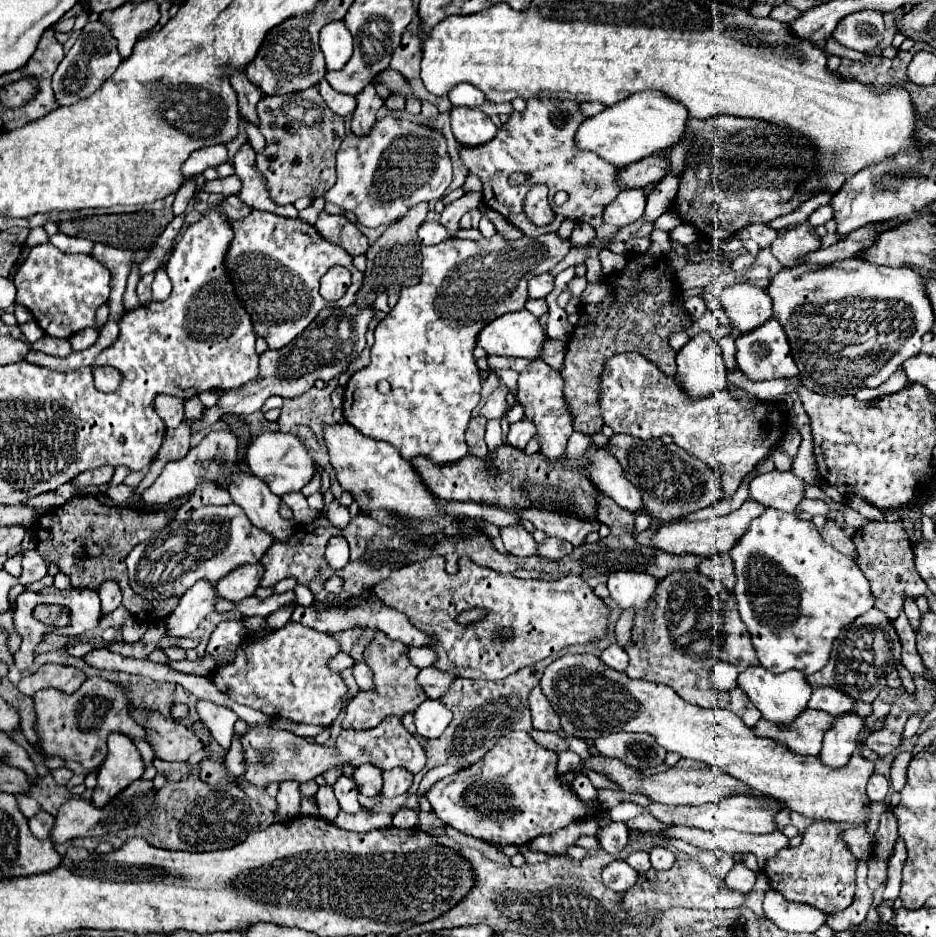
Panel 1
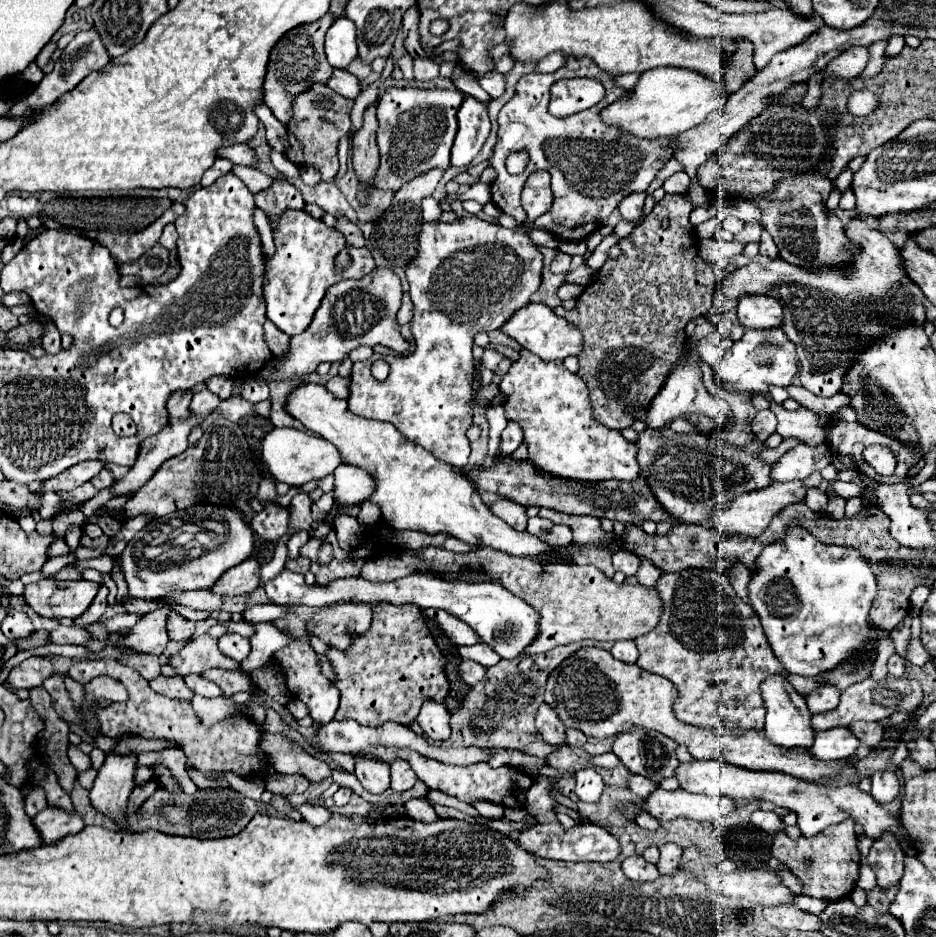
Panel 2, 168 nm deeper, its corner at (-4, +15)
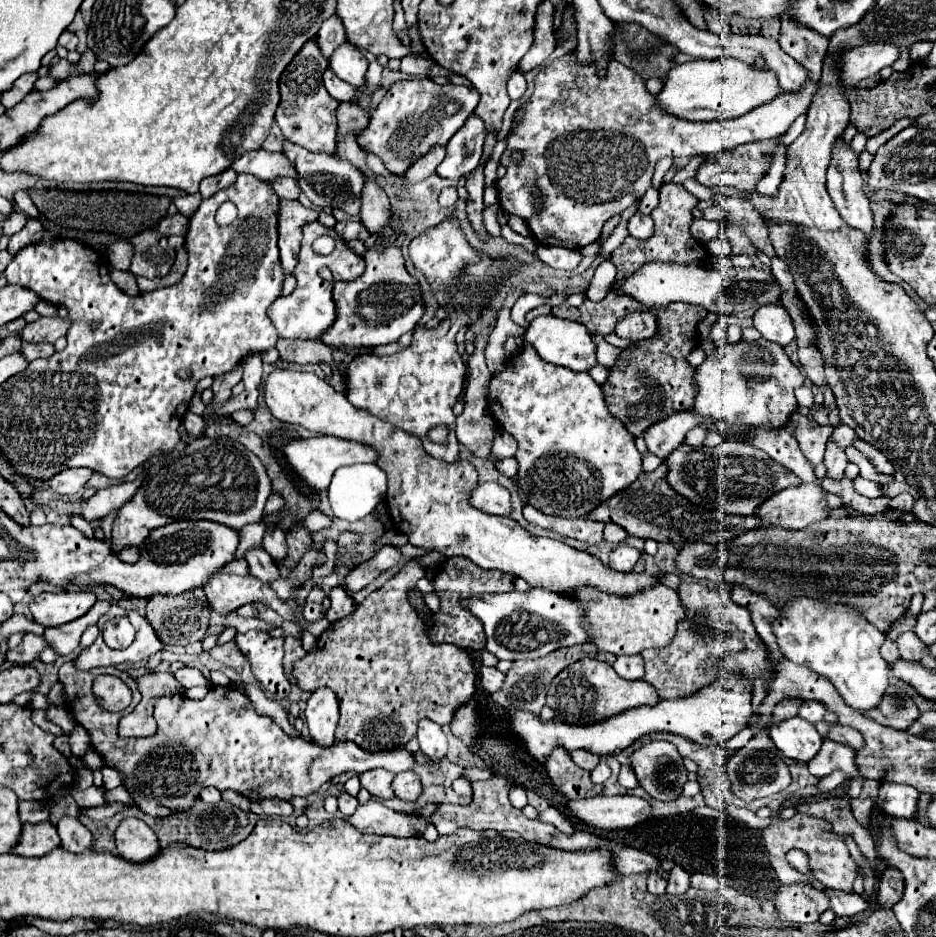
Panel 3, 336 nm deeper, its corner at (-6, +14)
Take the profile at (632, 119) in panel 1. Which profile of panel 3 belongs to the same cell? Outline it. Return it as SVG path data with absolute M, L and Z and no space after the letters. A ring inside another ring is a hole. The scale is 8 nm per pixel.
M688 61L676 65L664 83L662 93L656 97L660 107L668 113L688 121L734 119L750 109L772 101L778 95L778 75L766 67L754 67L744 61Z

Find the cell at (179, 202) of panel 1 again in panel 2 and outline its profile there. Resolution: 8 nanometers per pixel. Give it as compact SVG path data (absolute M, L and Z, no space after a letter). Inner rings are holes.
M176 202L176 204L172 204L172 208L168 212L164 212L146 230L142 230L138 234L108 234L108 232L100 232L98 242L110 250L110 254L114 256L114 260L118 264L134 262L158 242L164 224L174 222L182 212L184 212L184 204Z

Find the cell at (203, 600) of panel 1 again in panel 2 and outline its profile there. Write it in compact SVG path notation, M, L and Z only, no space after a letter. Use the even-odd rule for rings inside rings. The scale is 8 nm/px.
M154 610L146 614L130 632L124 636L122 646L144 652L144 654L156 654L160 656L166 648L168 634L166 634L166 620L172 610Z

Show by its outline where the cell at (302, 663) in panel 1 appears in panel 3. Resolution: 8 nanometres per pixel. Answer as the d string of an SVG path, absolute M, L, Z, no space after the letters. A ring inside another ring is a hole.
M330 689L314 691L308 699L304 715L312 743L322 747L336 743L334 731L338 725L338 699L334 699L334 693Z

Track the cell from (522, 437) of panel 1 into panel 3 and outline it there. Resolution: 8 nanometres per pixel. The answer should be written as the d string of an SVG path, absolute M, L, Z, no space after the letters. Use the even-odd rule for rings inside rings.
M498 431L496 433L496 439L494 439L494 445L492 445L492 451L488 455L488 461L504 459L504 457L514 457L516 447L518 445L516 445L514 437L510 437L506 431Z

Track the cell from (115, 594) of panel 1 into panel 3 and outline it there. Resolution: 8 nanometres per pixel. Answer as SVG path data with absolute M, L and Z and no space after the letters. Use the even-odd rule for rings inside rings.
M98 601L86 615L78 617L78 621L70 621L66 625L60 627L50 627L44 631L44 639L46 643L56 651L56 655L68 655L72 653L78 643L80 643L80 635L90 627L96 625L98 619L110 609L108 601Z

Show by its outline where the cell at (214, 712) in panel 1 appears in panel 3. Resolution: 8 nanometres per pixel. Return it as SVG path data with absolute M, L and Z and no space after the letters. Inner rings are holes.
M182 667L182 669L178 669L178 671L174 671L172 673L174 677L176 677L176 681L184 687L184 689L190 689L190 687L194 687L194 685L206 685L206 687L210 687L210 683L208 683L208 679L198 671L198 669L190 669L190 667Z

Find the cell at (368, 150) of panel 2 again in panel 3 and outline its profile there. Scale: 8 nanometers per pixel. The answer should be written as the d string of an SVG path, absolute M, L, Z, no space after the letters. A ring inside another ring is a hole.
M368 179L366 189L362 193L362 211L360 211L360 223L366 227L370 235L380 233L390 221L390 201L384 193L384 189Z

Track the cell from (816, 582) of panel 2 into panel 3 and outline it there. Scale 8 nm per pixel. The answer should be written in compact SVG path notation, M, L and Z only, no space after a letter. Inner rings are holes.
M800 597L780 609L780 617L772 627L784 657L830 679L844 697L846 705L858 711L870 711L878 707L878 701L882 701L888 689L890 677L888 663L878 651L886 637L872 623L860 617L858 609Z

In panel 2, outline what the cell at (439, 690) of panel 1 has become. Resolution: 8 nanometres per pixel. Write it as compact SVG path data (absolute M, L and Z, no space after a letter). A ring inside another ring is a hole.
M462 660L460 666L458 666L458 674L462 676L462 680L468 684L468 686L474 686L482 676L484 676L486 668L474 660Z

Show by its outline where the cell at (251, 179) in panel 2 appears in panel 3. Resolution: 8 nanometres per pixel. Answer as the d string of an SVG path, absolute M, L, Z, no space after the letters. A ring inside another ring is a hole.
M276 179L276 181L272 181L272 187L280 199L298 199L300 197L300 189L294 179Z

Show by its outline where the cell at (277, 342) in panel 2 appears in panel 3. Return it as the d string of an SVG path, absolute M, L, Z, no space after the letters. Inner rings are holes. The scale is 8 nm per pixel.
M280 339L276 349L280 351L280 357L284 361L292 363L332 363L332 347L328 347L324 341L290 341Z

